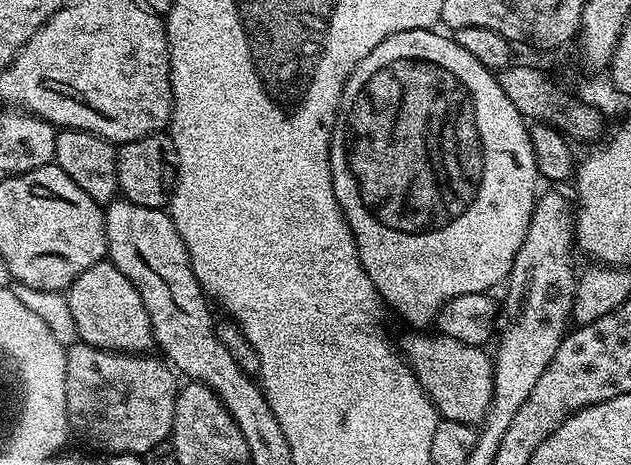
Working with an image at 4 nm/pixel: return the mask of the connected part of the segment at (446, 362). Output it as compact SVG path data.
M409 330L406 333L401 344L399 340L400 355L437 408L438 417L480 425L493 401L494 357L490 353L488 356L484 347L464 344L444 334L428 336L430 333L425 330Z

